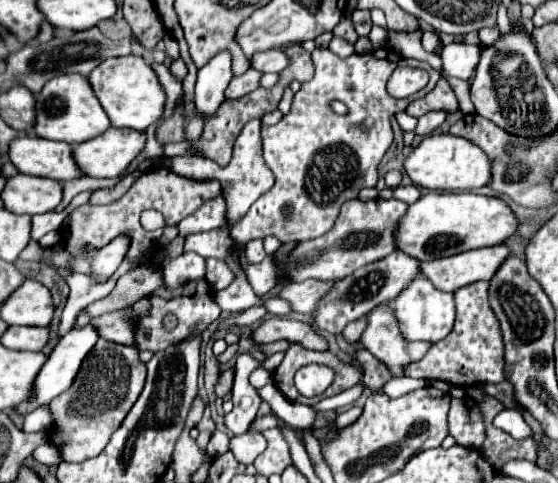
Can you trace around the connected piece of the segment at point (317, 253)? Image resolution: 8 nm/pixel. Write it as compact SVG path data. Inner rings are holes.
M351 199L341 205L339 217L333 225L331 231L317 239L301 241L289 253L285 261L285 267L278 267L275 261L275 254L267 255L263 263L259 265L245 265L247 279L257 295L269 293L273 287L277 287L281 281L291 281L291 283L301 283L305 279L319 279L319 281L337 281L361 265L367 265L369 261L379 261L379 257L387 257L389 253L395 251L393 245L393 227L397 225L399 217L405 215L407 203L399 199L369 199L369 201L359 201Z

